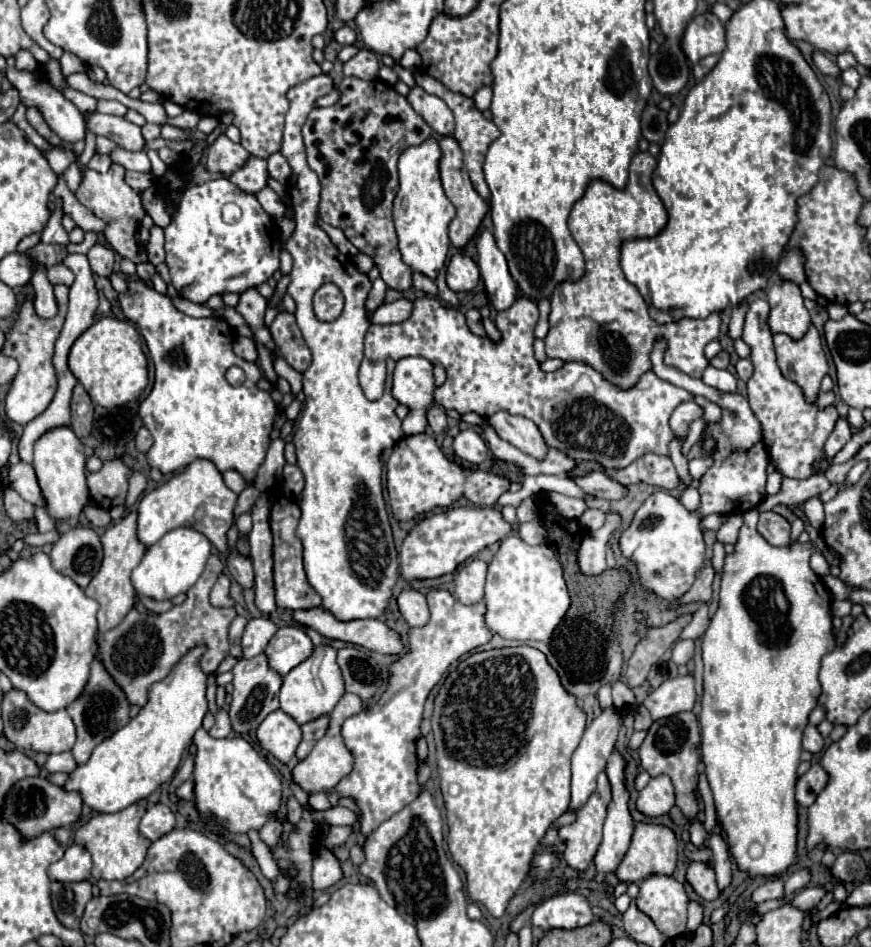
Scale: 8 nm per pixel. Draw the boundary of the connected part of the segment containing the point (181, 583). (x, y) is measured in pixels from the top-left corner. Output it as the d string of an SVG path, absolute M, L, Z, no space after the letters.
M176 528L146 550L142 562L132 572L132 584L138 594L144 594L156 602L170 600L182 592L188 592L196 584L204 572L210 550L212 544L204 534L196 532L194 528Z

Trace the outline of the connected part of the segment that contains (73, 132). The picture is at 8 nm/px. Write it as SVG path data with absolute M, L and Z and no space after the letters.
M8 68L8 70L6 70L6 78L8 78L8 82L18 90L22 104L24 104L26 108L36 106L36 108L42 112L42 116L44 116L46 124L50 126L50 130L52 130L54 134L58 134L64 142L78 142L78 140L84 140L86 124L84 124L82 112L80 112L70 100L66 100L66 98L46 80L46 76L44 76L42 70L26 72L26 70Z

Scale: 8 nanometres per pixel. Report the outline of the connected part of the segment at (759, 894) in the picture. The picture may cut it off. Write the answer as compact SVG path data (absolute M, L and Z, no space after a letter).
M774 878L764 882L762 886L758 886L752 892L752 902L760 904L764 900L772 900L772 898L782 898L784 896L784 880L782 878Z

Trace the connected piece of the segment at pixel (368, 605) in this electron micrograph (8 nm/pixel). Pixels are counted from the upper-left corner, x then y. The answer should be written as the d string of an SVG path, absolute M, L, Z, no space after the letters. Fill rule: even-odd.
M328 74L314 76L312 80L290 88L290 110L285 116L280 152L292 168L286 188L296 214L296 230L284 244L284 250L294 258L288 294L296 302L294 314L312 352L312 364L302 374L306 402L294 424L292 438L298 466L306 478L300 496L302 516L296 536L302 542L308 582L322 598L320 606L338 620L348 622L380 618L388 608L392 588L398 580L398 552L394 548L382 496L382 452L394 446L404 432L400 418L394 414L398 400L390 392L396 362L388 362L386 394L380 400L370 402L358 384L358 368L364 356L364 334L370 326L370 314L366 312L364 302L372 282L366 274L360 274L354 263L336 250L328 234L316 226L320 180L318 174L308 168L300 130L314 108L314 100L326 96L332 88L332 78ZM326 282L336 284L346 298L342 316L332 322L320 322L312 310L312 296Z

